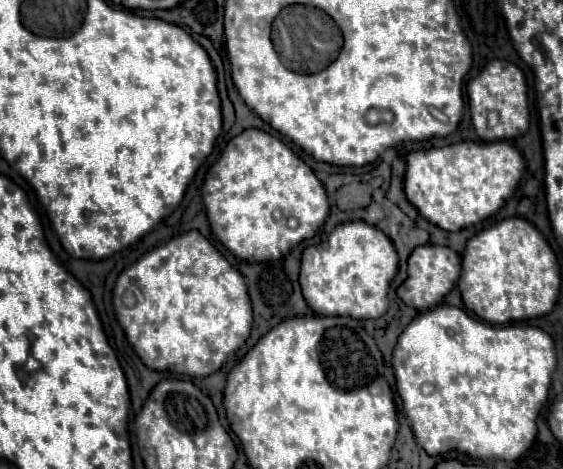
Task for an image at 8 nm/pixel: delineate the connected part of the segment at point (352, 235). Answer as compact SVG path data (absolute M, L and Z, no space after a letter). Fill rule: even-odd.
M348 221L334 227L334 231L318 245L310 245L302 253L300 287L306 303L318 315L348 315L354 319L376 319L388 309L388 287L398 269L398 253L390 237L366 221Z

